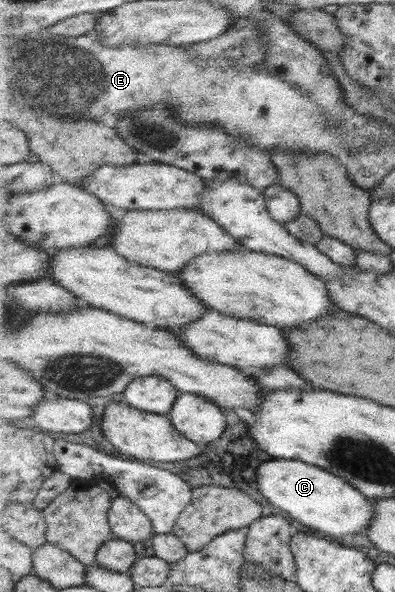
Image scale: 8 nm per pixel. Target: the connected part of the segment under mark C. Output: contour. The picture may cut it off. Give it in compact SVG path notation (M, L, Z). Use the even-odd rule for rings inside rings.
M284 459L262 463L258 469L257 489L274 507L290 513L292 519L298 519L312 529L346 539L364 541L367 529L375 518L375 498L364 495L336 474L304 461Z

